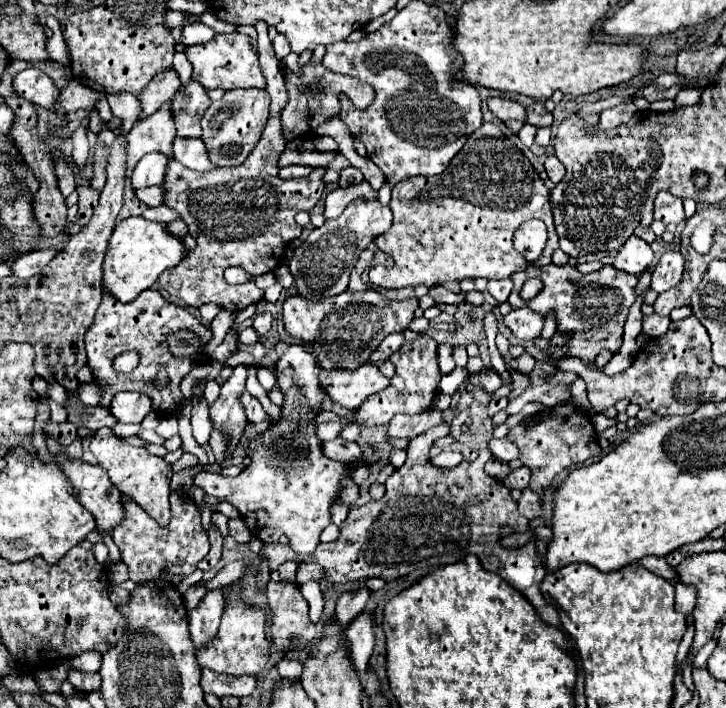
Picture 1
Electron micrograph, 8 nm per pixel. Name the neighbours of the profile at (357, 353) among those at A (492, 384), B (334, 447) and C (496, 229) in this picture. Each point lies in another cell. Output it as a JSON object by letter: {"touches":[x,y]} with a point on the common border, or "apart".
{"A":"apart","B":"apart","C":{"touches":[374,287]}}

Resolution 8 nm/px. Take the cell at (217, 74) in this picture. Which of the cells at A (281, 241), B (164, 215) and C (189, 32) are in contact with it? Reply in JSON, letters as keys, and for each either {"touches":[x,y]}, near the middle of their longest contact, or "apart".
{"A":{"touches":[261,71]},"B":"apart","C":{"touches":[202,42]}}

